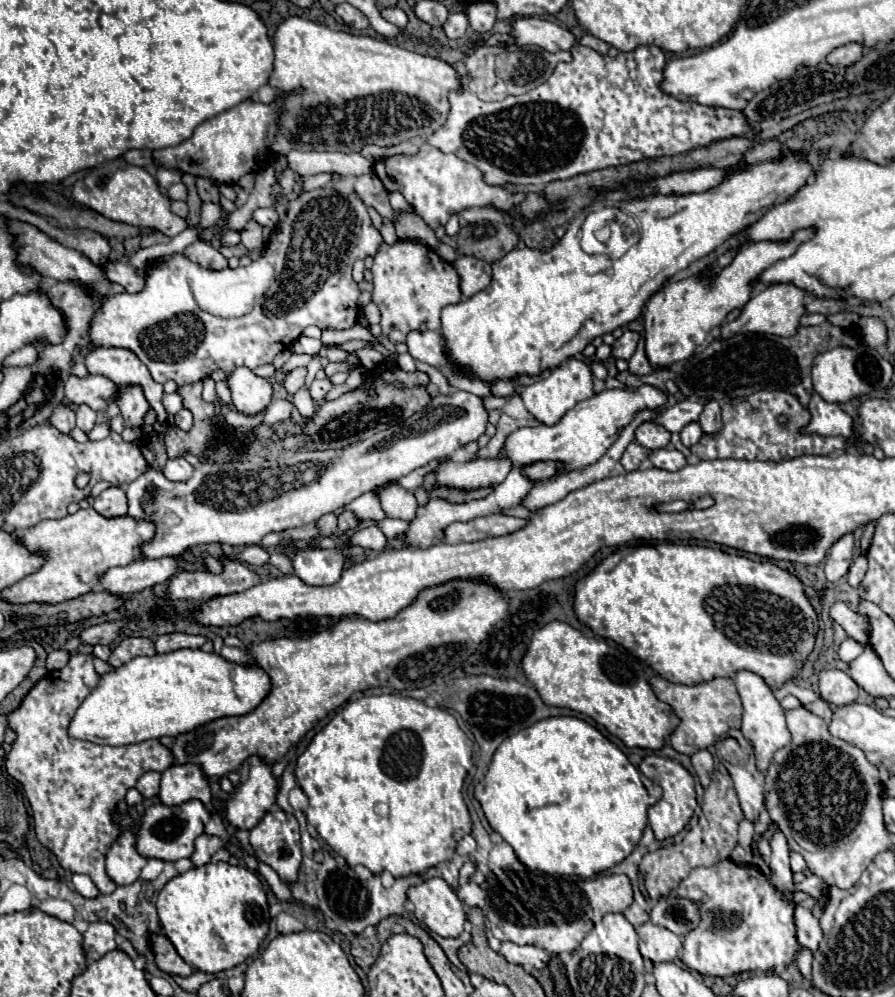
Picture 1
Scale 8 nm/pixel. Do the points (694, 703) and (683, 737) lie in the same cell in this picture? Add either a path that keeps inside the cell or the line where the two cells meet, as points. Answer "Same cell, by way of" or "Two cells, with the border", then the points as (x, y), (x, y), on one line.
Same cell, by way of (686, 720)

